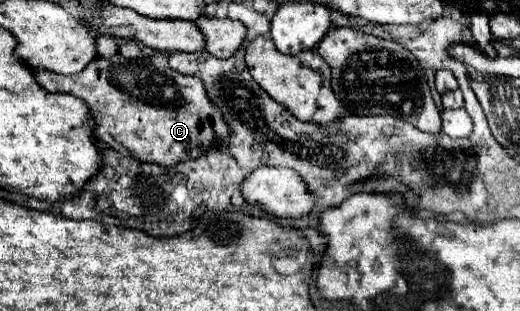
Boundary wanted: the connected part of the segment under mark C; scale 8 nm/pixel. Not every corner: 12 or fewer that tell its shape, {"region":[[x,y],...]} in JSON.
{"region":[[164,55],[38,71],[82,99],[96,141],[176,165],[228,135]]}

